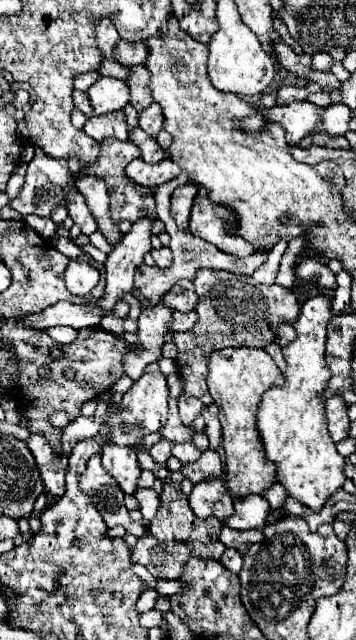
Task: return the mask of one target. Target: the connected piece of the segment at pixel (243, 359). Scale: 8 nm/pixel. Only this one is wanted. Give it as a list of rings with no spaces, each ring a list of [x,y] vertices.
[[[224,348],[210,356],[208,388],[220,408],[222,424],[222,446],[226,452],[226,486],[238,496],[246,498],[250,494],[262,494],[276,482],[276,466],[266,458],[262,438],[256,426],[256,414],[262,394],[272,386],[282,386],[284,376],[274,364],[274,360],[258,348]]]

